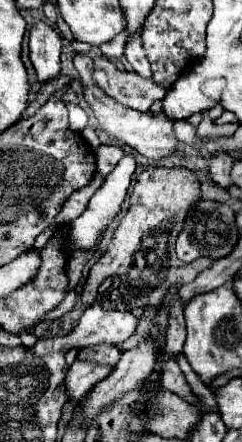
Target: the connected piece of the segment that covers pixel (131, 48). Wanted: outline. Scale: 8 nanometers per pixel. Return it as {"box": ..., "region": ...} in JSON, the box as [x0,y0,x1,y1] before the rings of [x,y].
{"box":[126,31,152,77],"region":[[[136,31],[128,43],[126,43],[126,61],[130,63],[130,67],[140,73],[142,77],[150,77],[152,69],[150,69],[150,61],[146,59],[146,53],[142,51],[142,31]]]}

